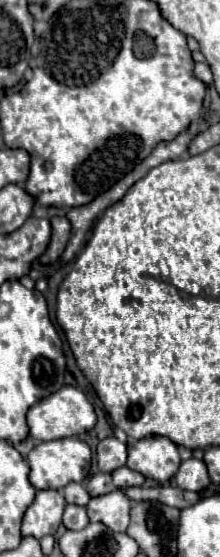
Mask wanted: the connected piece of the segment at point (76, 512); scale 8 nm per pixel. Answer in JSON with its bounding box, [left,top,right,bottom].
[62,505,88,529]

